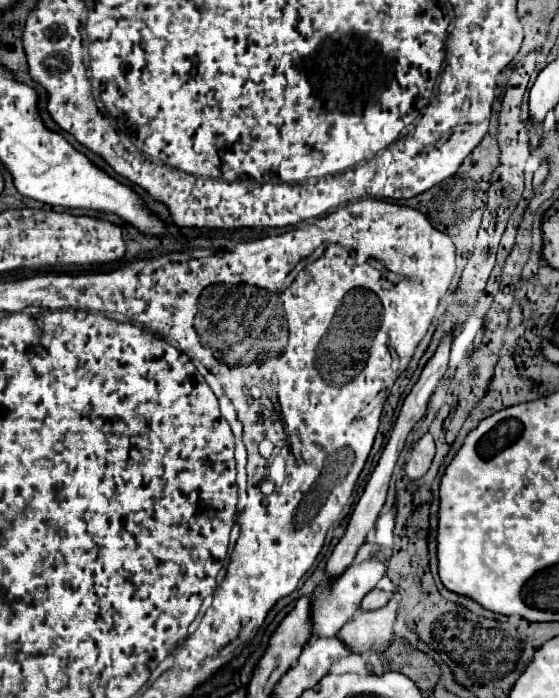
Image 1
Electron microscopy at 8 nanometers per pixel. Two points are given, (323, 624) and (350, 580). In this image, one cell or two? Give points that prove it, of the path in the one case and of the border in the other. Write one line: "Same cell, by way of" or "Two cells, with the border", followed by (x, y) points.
Same cell, by way of (334, 603)

